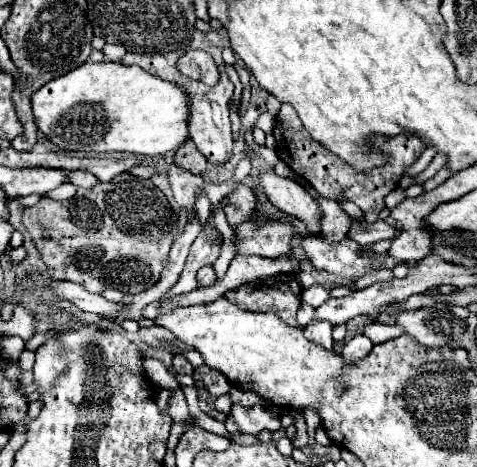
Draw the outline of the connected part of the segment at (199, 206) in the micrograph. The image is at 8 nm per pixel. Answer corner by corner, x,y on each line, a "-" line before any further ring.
197,193
197,201
195,201
195,211
201,219
203,229
207,229
207,219
209,219
209,209
211,209
211,201
205,193

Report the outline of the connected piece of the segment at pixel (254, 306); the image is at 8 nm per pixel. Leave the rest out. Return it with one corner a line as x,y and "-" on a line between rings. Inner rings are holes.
285,279
285,289
277,289
277,287
265,287
259,283
249,283
249,285
241,285
233,291
227,293
225,299
229,299
231,303
235,303
237,307
245,309
245,311
273,311
277,313
287,325
299,327
295,313
299,309
301,297
291,293
289,289
301,289
299,281
295,279

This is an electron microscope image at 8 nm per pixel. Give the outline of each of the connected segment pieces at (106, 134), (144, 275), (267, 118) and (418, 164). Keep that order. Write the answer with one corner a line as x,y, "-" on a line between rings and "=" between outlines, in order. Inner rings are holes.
83,63
81,67
45,83
31,97
31,109
37,129
59,149
99,155
99,153
139,153
139,155
165,155
173,153
187,139
187,117
189,97
173,83
163,81
141,67
127,67
121,63
=
123,175
109,183
97,183
93,189
79,187
77,195
67,201
43,197
37,205
23,209
21,221
41,253
49,277
79,283
89,293
101,295
105,289
117,289
135,295
149,289
161,275
179,217
151,179
-
39,223
49,225
51,237
41,237
=
265,112
259,116
254,127
262,129
265,133
272,133
275,125
275,118
270,113
=
427,149
427,151
425,151
425,153
423,153
423,155
421,155
421,157
419,157
415,163
413,163
413,167
405,171
405,175
411,175
411,177
419,175
419,173
421,173
421,171
423,171
423,169
425,169
429,163
431,163
431,159
435,157
435,153
437,153
435,149

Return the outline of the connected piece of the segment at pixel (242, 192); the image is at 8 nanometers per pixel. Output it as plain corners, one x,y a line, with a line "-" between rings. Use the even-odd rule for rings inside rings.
239,185
231,195
227,195
227,199
229,201
223,211
227,215
227,223
231,225
231,229
237,229
241,223
255,219
257,199
249,187

